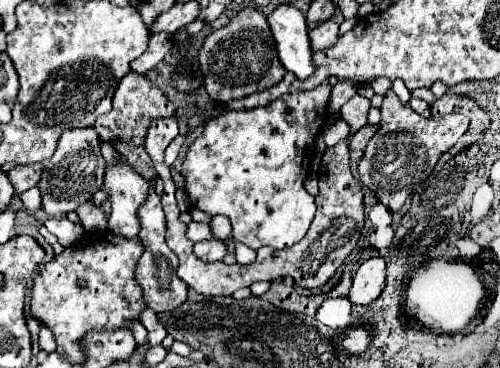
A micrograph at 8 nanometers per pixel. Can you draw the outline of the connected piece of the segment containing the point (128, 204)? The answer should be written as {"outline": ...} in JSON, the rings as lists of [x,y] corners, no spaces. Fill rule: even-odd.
{"outline":[[[116,161],[114,165],[106,167],[104,193],[108,193],[112,203],[108,229],[114,235],[128,239],[138,235],[136,207],[144,203],[148,187],[150,183],[144,181],[140,175],[136,175],[126,161]]]}

